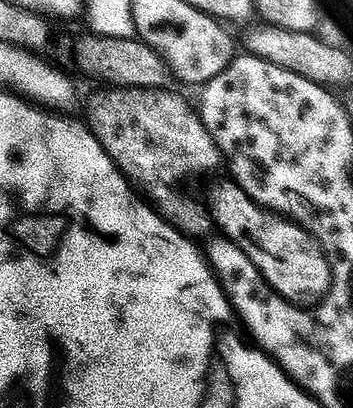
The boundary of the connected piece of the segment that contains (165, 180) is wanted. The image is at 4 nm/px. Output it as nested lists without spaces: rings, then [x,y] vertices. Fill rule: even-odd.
[[[113,87],[110,91],[100,92],[88,104],[86,123],[92,129],[98,142],[106,150],[108,157],[115,162],[117,168],[128,177],[137,189],[144,188],[143,195],[154,205],[157,212],[168,223],[189,238],[196,236],[211,237],[214,232],[212,210],[192,193],[188,183],[199,176],[208,176],[220,164],[222,153],[216,139],[206,130],[197,109],[192,108],[180,96],[175,96],[172,90],[157,90],[155,88],[121,88]]]

